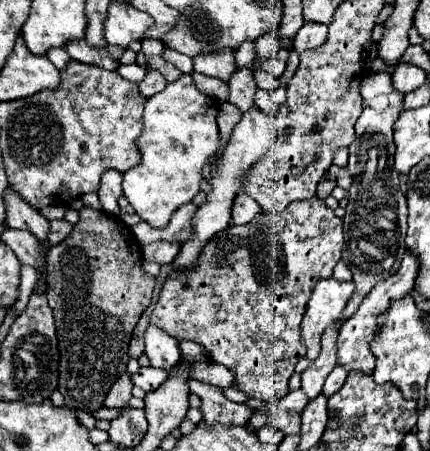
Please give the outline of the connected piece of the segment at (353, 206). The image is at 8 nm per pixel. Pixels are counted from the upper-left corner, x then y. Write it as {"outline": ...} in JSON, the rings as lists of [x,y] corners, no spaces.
{"outline":[[[372,70],[368,72],[360,82],[360,94],[364,100],[364,112],[356,122],[356,140],[350,144],[350,160],[348,170],[352,172],[352,186],[348,190],[348,206],[344,216],[344,250],[342,260],[350,266],[356,290],[352,298],[348,300],[348,306],[340,314],[340,320],[336,326],[330,326],[322,334],[322,350],[318,358],[312,362],[308,370],[302,372],[302,390],[308,394],[308,398],[316,398],[322,392],[324,380],[328,374],[336,368],[336,340],[338,332],[344,320],[348,320],[368,296],[368,292],[382,282],[384,278],[392,276],[404,258],[406,246],[404,246],[404,234],[406,234],[406,198],[400,192],[398,186],[398,172],[394,170],[394,138],[392,138],[392,126],[402,112],[404,94],[394,90],[392,86],[392,72],[384,70]]]}

